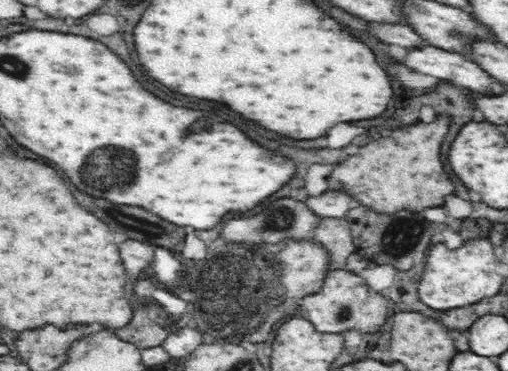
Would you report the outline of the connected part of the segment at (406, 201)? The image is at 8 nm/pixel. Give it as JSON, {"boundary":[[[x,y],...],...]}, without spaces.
{"boundary":[[[437,118],[429,124],[415,124],[393,132],[389,138],[375,140],[343,164],[339,164],[329,180],[326,190],[341,190],[355,198],[361,206],[367,206],[379,214],[395,214],[395,210],[421,212],[423,208],[443,206],[445,196],[453,194],[453,182],[441,164],[441,142],[449,130],[449,118]]]}

